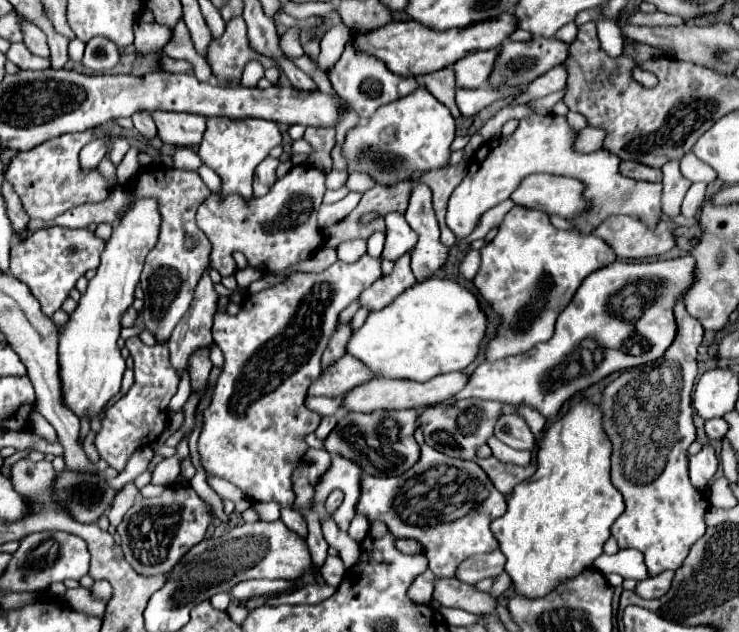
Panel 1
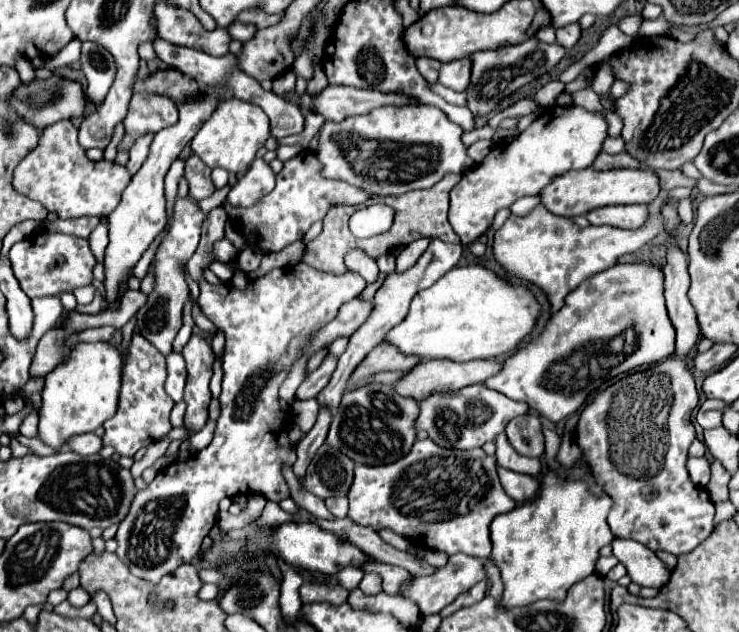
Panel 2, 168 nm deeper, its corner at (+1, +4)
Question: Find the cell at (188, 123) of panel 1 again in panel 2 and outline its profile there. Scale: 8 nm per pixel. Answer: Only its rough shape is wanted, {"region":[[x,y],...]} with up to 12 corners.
{"region":[[133,95],[123,121],[131,147],[147,131],[177,123],[177,105],[161,95]]}

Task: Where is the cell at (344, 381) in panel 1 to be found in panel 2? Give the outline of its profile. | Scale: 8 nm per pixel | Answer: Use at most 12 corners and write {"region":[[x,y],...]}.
{"region":[[381,343],[357,365],[349,383],[381,371],[405,373],[419,363]]}

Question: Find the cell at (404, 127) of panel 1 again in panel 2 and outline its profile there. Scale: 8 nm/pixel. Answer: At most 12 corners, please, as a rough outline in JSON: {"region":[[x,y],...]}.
{"region":[[439,107],[325,121],[327,179],[371,195],[475,165]]}

